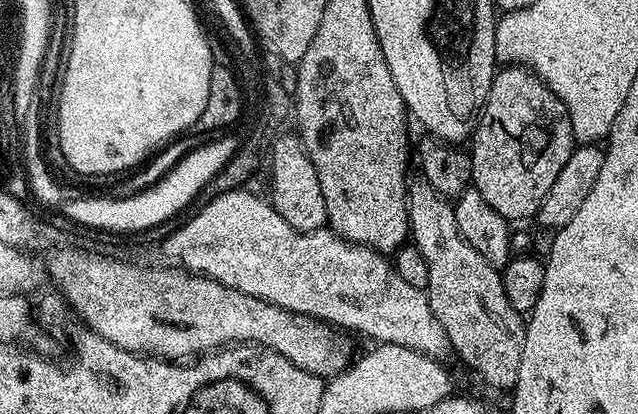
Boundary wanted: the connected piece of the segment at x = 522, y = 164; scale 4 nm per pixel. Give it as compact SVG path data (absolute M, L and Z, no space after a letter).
M519 64L497 69L470 139L472 186L503 218L535 215L574 149L566 104L544 81Z

